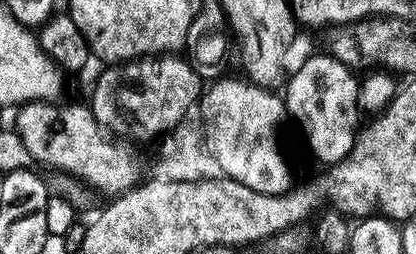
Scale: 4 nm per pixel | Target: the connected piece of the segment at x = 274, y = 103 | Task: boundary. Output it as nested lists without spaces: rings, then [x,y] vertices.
[[[244,78],[226,79],[217,79],[202,100],[208,119],[206,147],[222,166],[227,179],[242,182],[250,190],[258,190],[258,194],[283,196],[290,187],[288,164],[280,149],[280,123],[286,120],[286,105],[275,91],[259,84]]]

